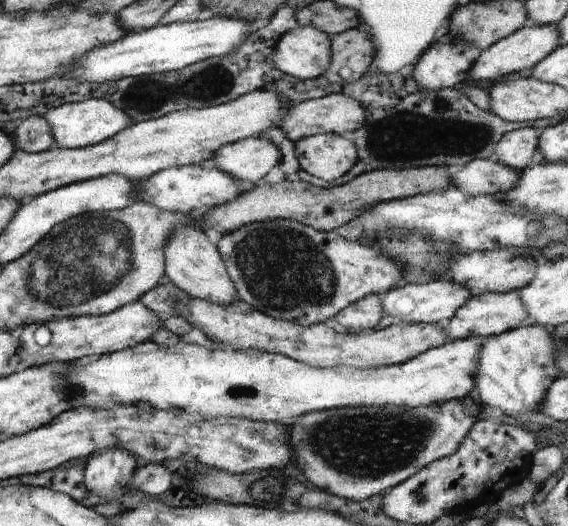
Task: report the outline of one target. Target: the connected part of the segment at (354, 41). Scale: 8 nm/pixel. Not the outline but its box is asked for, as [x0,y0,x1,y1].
[323,27,375,87]

